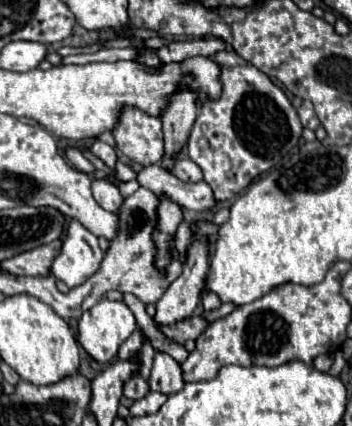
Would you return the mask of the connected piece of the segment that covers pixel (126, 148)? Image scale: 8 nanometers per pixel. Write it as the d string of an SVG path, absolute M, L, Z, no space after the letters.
M126 107L120 115L120 123L114 129L118 149L142 167L156 165L164 155L162 123L158 117L150 117L140 109Z

